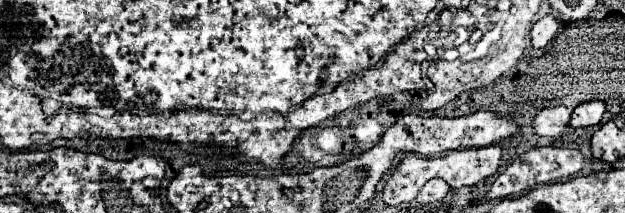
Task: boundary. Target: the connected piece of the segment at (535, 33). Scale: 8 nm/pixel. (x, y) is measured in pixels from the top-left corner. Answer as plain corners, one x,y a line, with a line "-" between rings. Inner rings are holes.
545,16
541,18
533,28
531,28
531,44
533,48
545,48
553,36
559,30
559,22
553,16

